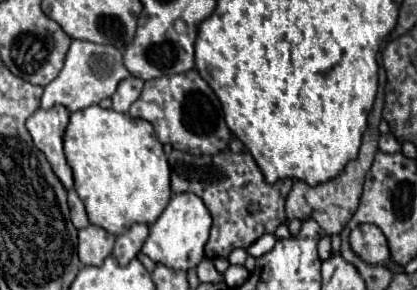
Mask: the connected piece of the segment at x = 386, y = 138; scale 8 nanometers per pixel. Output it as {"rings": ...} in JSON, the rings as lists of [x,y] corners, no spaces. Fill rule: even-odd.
{"rings":[[[391,133],[381,135],[381,139],[379,139],[379,151],[383,151],[383,153],[397,153],[399,149],[401,149],[401,145],[399,145],[399,141]]]}

